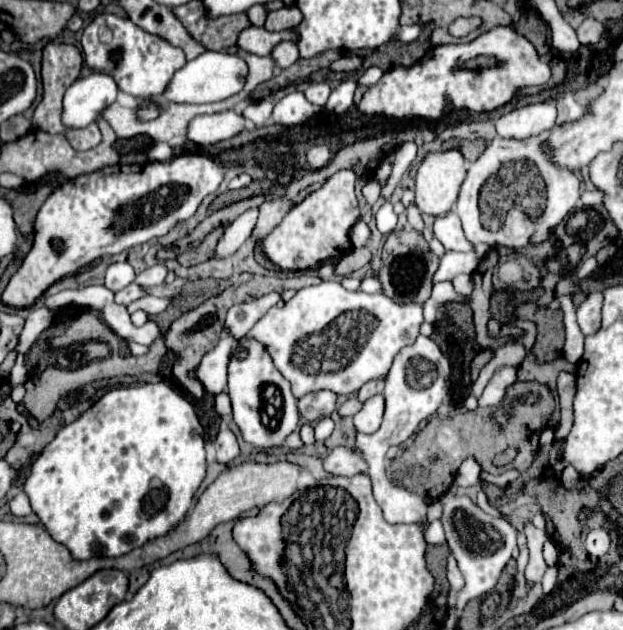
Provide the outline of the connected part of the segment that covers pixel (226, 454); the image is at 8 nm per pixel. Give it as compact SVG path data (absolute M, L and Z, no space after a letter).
M223 427L217 433L213 445L215 445L215 451L217 451L217 461L219 463L229 463L229 461L233 461L239 455L237 437L235 437L235 433L229 427Z

